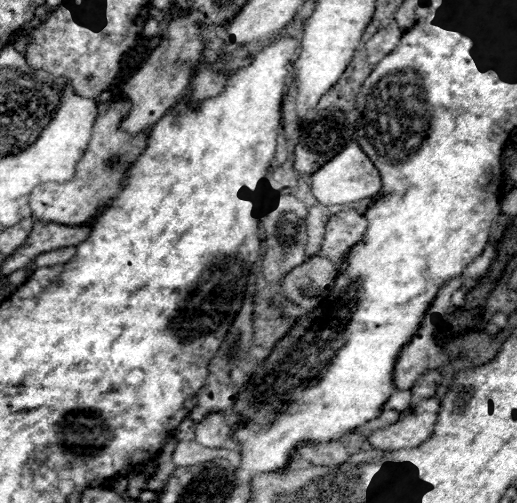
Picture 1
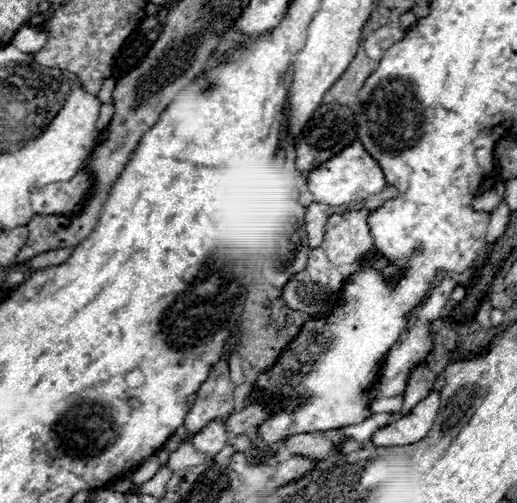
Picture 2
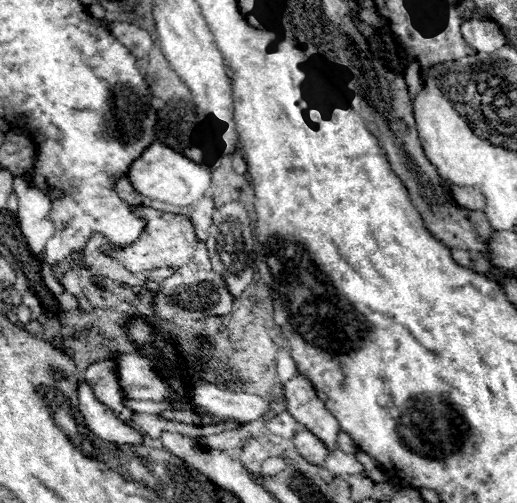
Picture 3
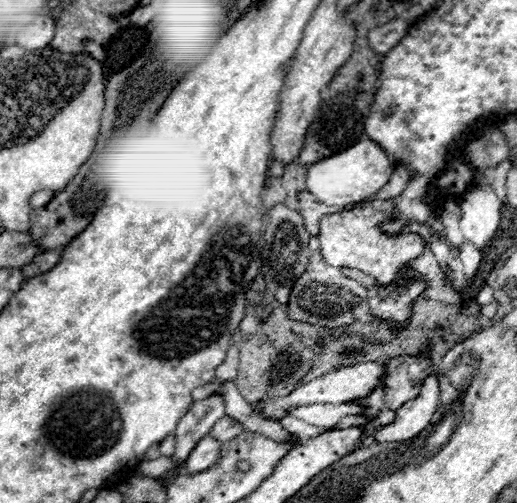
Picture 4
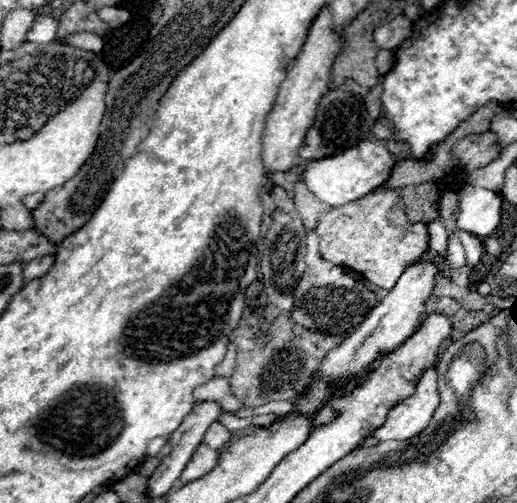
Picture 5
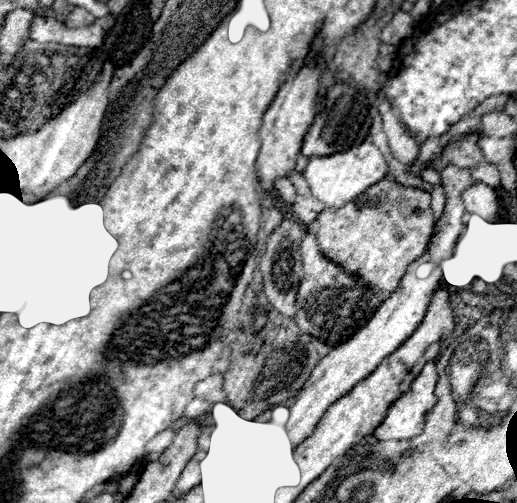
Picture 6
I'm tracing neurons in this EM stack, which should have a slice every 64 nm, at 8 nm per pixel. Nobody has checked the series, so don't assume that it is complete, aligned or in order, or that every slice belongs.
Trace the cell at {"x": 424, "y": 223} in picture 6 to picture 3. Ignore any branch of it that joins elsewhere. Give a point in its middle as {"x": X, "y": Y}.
{"x": 168, "y": 240}

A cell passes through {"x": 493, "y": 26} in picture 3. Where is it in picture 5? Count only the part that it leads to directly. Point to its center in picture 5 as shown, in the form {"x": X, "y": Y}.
{"x": 44, "y": 32}

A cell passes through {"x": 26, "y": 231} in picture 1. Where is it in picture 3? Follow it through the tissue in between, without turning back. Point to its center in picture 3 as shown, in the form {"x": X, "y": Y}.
{"x": 505, "y": 250}

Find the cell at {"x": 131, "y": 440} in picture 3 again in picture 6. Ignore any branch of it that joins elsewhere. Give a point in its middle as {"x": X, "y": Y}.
{"x": 406, "y": 419}

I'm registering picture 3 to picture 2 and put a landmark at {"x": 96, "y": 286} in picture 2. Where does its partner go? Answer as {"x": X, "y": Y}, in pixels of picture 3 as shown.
{"x": 420, "y": 286}

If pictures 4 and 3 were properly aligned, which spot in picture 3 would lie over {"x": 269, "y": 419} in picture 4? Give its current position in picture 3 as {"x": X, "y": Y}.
{"x": 247, "y": 419}

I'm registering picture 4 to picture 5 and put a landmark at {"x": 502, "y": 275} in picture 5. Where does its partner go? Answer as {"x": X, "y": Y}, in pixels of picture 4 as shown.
{"x": 502, "y": 275}

